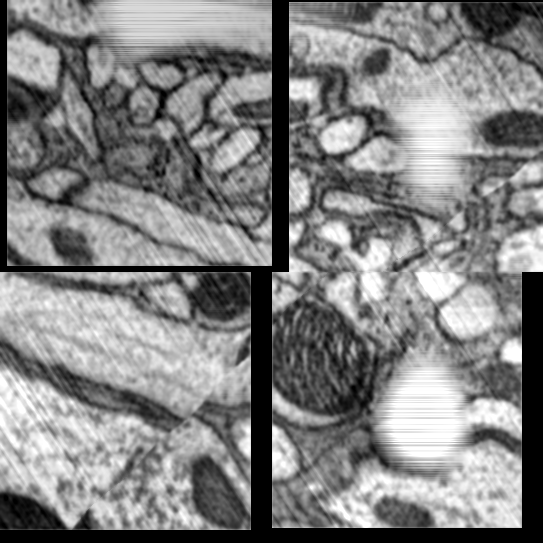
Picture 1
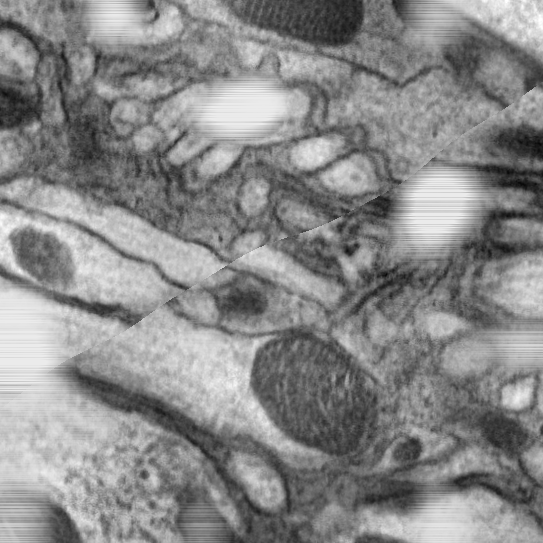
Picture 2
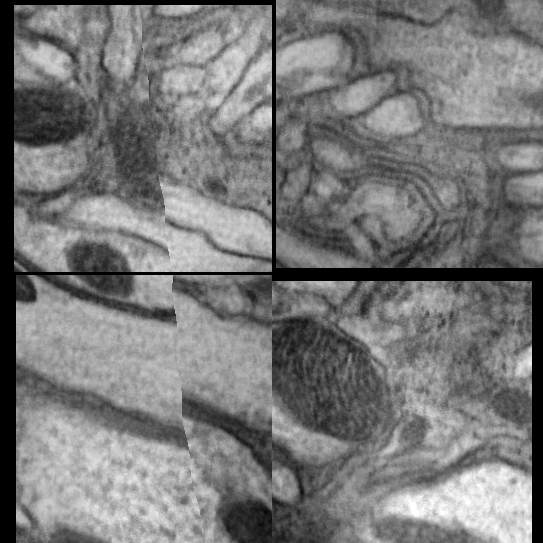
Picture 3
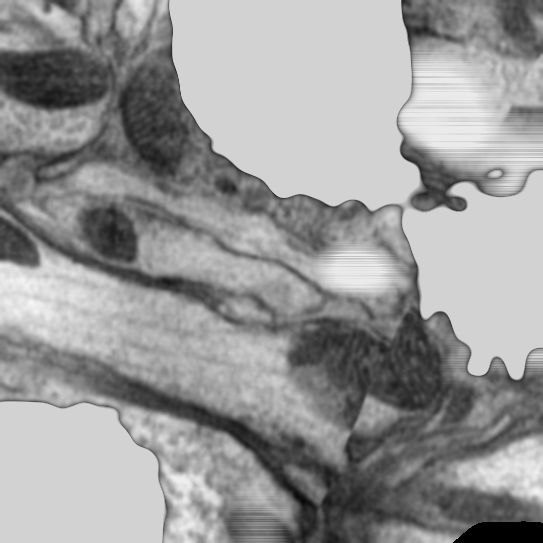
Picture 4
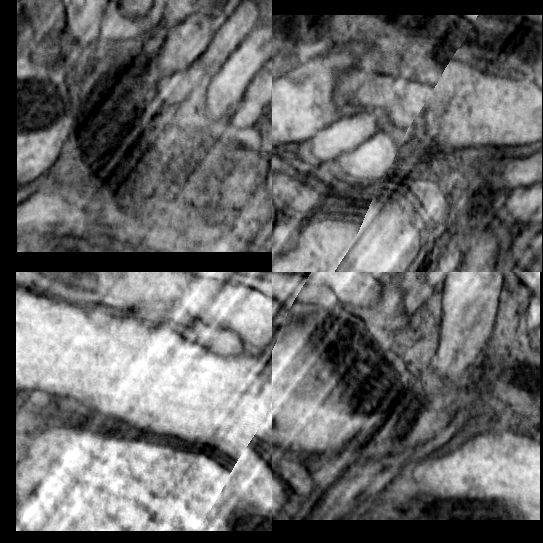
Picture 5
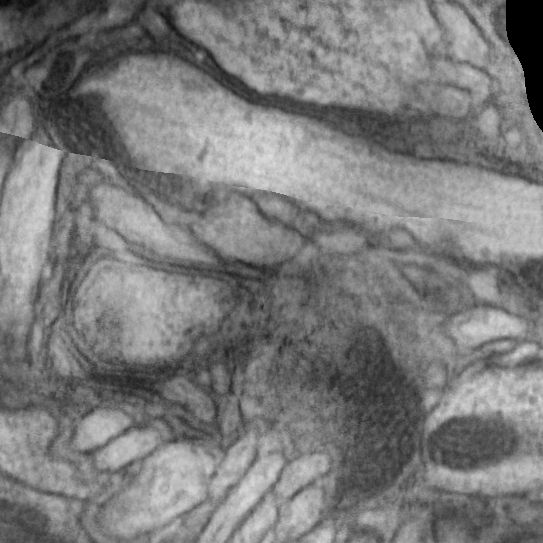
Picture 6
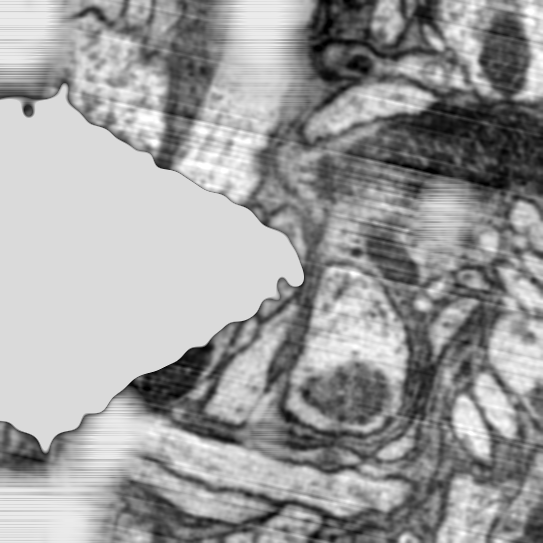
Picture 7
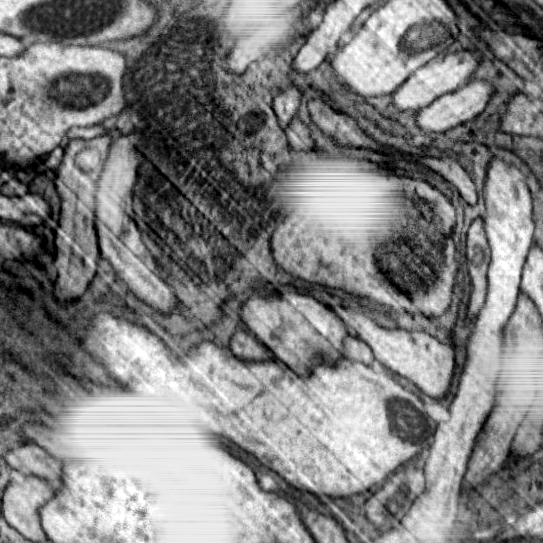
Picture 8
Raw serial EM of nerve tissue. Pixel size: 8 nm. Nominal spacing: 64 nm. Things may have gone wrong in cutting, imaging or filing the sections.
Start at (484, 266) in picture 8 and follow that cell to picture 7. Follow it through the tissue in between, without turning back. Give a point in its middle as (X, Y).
(332, 459)

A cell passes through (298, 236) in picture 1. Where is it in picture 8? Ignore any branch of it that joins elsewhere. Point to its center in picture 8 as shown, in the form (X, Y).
(299, 135)

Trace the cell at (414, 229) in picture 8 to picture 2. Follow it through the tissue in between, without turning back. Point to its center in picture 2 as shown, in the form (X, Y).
(368, 228)

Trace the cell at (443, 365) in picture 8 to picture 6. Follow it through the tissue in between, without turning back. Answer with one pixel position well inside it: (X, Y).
(134, 218)

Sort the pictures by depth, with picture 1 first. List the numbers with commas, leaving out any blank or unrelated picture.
1, 2, 3, 4, 5, 6, 7, 8

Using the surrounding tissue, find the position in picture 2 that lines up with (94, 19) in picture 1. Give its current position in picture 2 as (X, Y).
(77, 28)

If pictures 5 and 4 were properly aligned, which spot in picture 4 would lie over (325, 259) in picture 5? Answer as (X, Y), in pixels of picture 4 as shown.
(383, 219)

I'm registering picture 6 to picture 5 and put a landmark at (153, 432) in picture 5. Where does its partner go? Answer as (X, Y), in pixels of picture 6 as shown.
(310, 116)

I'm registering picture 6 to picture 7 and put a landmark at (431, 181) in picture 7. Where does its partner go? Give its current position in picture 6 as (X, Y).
(327, 379)

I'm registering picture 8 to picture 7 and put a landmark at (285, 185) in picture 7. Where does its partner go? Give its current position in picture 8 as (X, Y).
(202, 307)

